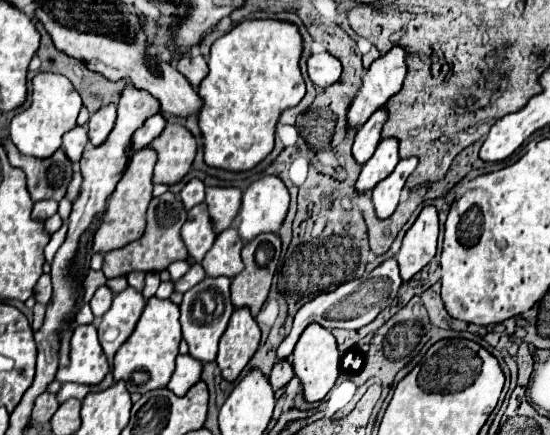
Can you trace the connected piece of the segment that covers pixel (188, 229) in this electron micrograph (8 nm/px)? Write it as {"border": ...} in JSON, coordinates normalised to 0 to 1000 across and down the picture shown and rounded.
{"border":[[[360,469],[342,487],[342,506],[331,520],[331,552],[345,579],[345,589],[364,602],[371,584],[385,570],[393,543],[389,524],[382,524],[382,501],[375,487],[375,469]]]}

